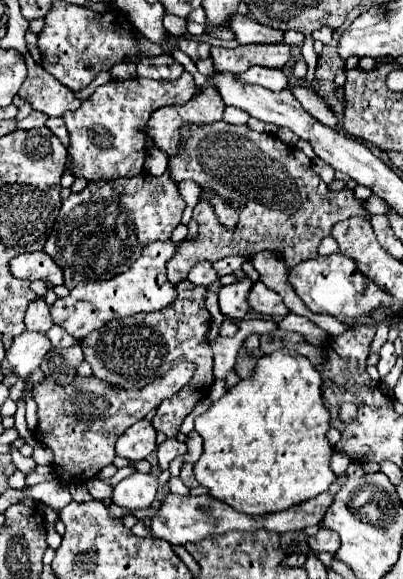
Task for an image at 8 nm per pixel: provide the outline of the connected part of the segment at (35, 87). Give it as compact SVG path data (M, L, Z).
M30 56L28 62L28 78L24 80L18 96L24 98L34 110L44 112L46 116L62 116L68 110L78 110L82 104L74 98L74 92L54 80L42 66L38 66Z

